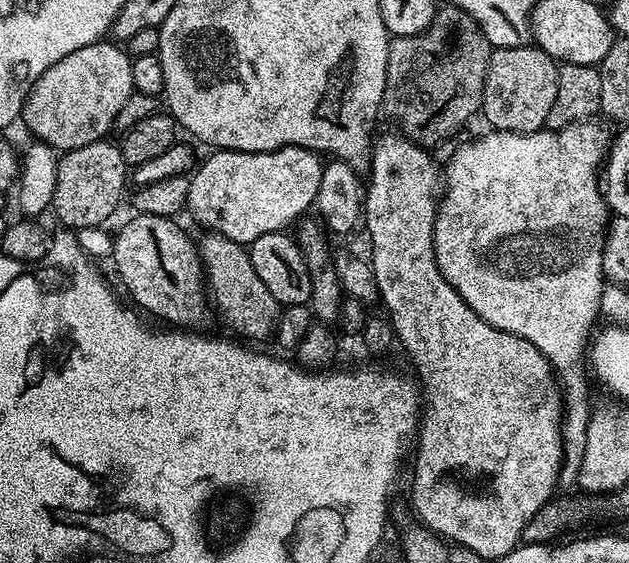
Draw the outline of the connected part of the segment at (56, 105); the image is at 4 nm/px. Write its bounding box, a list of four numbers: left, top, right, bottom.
[20,41,134,153]

